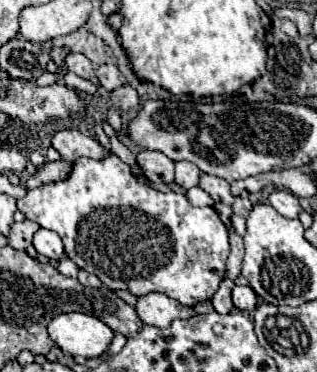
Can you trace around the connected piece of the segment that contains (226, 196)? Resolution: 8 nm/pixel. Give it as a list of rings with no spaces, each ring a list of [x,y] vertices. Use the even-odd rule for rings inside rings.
[[[201,174],[199,186],[201,186],[207,194],[211,194],[211,198],[213,198],[215,202],[223,202],[223,204],[227,204],[227,206],[233,204],[233,194],[229,192],[229,182],[225,182],[225,180],[217,178],[217,176]]]

